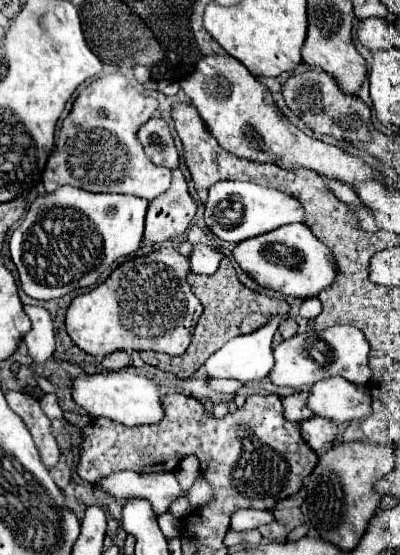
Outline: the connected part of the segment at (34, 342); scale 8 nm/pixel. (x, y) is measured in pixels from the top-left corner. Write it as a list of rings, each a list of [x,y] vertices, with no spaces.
[[[25,305],[25,313],[33,323],[33,329],[25,335],[23,343],[29,347],[29,355],[37,363],[45,363],[55,353],[55,333],[49,311],[41,305]]]

